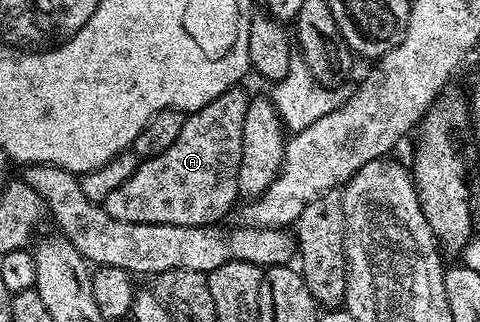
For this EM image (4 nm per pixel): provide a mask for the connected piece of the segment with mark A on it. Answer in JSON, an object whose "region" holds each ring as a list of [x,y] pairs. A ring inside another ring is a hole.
{"region":[[[235,88],[216,96],[204,108],[186,114],[184,128],[180,136],[160,156],[139,161],[136,172],[116,188],[116,192],[106,197],[104,203],[108,216],[116,220],[128,220],[136,224],[172,224],[173,226],[209,226],[219,223],[230,209],[235,209],[234,201],[239,201],[238,173],[242,167],[242,137],[244,136],[244,116],[250,107],[248,94],[242,88]]]}

